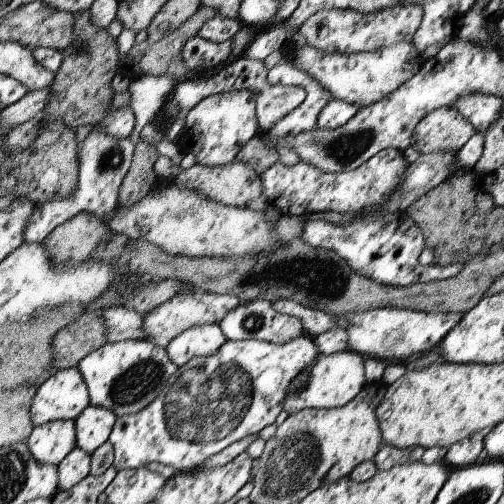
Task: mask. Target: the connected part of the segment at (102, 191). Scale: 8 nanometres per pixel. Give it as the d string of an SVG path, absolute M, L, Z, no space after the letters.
M94 129L84 138L82 148L78 152L79 172L74 192L64 199L42 202L37 205L27 221L23 238L26 243L42 243L59 225L67 222L79 213L95 215L102 222L111 218L113 211L119 206L119 189L130 169L135 145L129 138L115 138L104 129Z

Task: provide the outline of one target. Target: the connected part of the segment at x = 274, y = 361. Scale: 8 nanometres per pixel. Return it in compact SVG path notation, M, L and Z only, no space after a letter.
M307 334L287 344L278 345L258 340L227 340L214 354L195 357L171 376L163 396L138 413L117 418L109 442L113 445L113 468L116 471L147 467L151 463L170 466L177 473L195 470L206 458L215 455L232 443L257 434L275 422L283 411L287 388L302 370L309 367L320 352Z

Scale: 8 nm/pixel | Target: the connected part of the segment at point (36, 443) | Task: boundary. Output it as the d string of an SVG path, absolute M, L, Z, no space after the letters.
M75 420L48 422L35 426L25 444L37 462L58 466L77 447L75 433Z

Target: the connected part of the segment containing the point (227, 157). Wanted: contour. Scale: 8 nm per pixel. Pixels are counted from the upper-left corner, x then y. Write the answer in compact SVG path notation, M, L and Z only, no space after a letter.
M246 90L219 93L204 98L185 117L184 133L197 165L216 167L236 160L240 150L260 133L255 114L255 97Z

